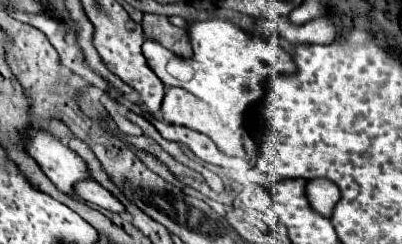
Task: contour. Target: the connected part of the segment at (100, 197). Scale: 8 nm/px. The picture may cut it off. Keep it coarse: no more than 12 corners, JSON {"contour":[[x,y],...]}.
{"contour":[[95,180],[73,186],[81,200],[107,208],[111,212],[125,210]]}

